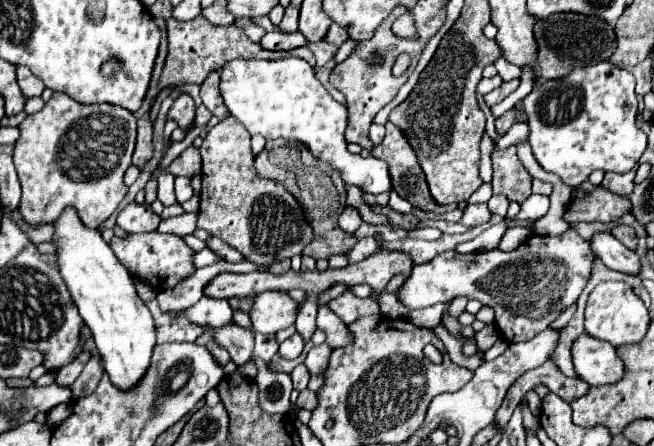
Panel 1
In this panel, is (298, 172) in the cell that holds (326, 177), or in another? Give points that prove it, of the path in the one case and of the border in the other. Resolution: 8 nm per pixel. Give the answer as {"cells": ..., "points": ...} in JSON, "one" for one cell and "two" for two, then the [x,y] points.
{"cells":"one","points":[[312,169]]}

